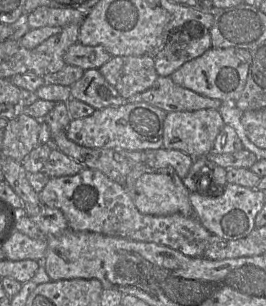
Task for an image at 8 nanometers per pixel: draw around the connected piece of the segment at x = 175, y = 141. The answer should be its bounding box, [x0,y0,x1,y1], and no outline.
[163,109,224,158]

